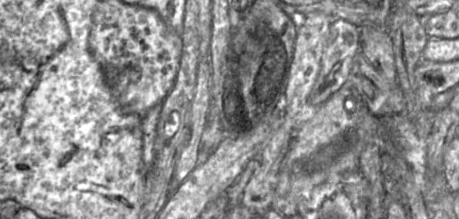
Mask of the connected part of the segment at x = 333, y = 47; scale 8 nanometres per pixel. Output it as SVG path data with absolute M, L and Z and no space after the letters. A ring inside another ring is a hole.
M343 18L331 20L320 72L309 95L314 105L324 104L348 81L353 59L361 50L361 28Z

